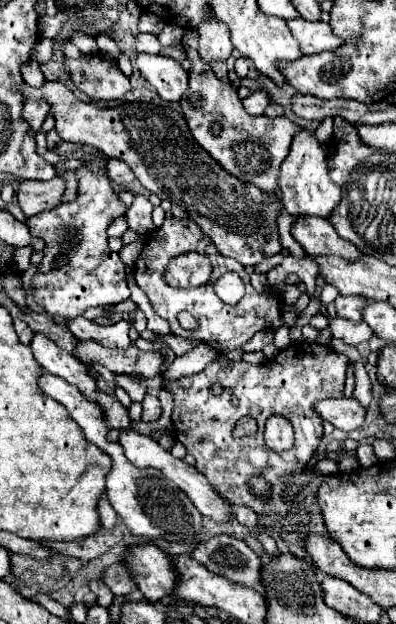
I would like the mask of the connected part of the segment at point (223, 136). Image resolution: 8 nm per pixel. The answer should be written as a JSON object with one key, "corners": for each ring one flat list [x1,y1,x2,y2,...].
{"corners":[[187,32,183,36,183,48,187,58,191,60,189,70,189,90,181,98,183,116,191,128,193,138,205,148,213,160,217,160,231,176,255,184,263,192,273,192,277,196,277,172,281,160,285,160,289,152,289,144,293,134,299,130,295,122,289,118,267,118,267,116,249,116,237,98,237,90,229,84,223,84,211,66,207,66,199,58,197,48,197,32]]}

